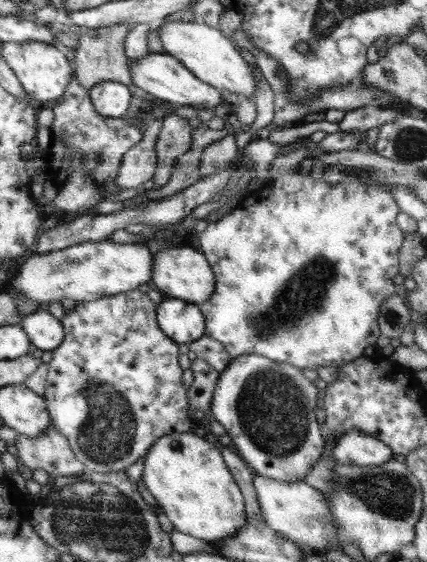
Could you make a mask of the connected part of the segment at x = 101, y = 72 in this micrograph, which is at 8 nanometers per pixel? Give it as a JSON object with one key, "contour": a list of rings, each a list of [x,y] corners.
{"contour":[[[124,21],[118,25],[97,27],[96,29],[87,28],[80,33],[78,48],[72,54],[74,56],[73,63],[76,69],[76,79],[79,79],[84,90],[90,92],[91,88],[100,84],[100,82],[116,81],[130,87],[132,95],[136,95],[136,97],[146,95],[138,87],[135,87],[131,81],[130,67],[128,66],[127,54],[124,48],[124,41],[126,41],[128,33],[130,33],[128,25],[131,23],[135,23],[135,21]]]}

